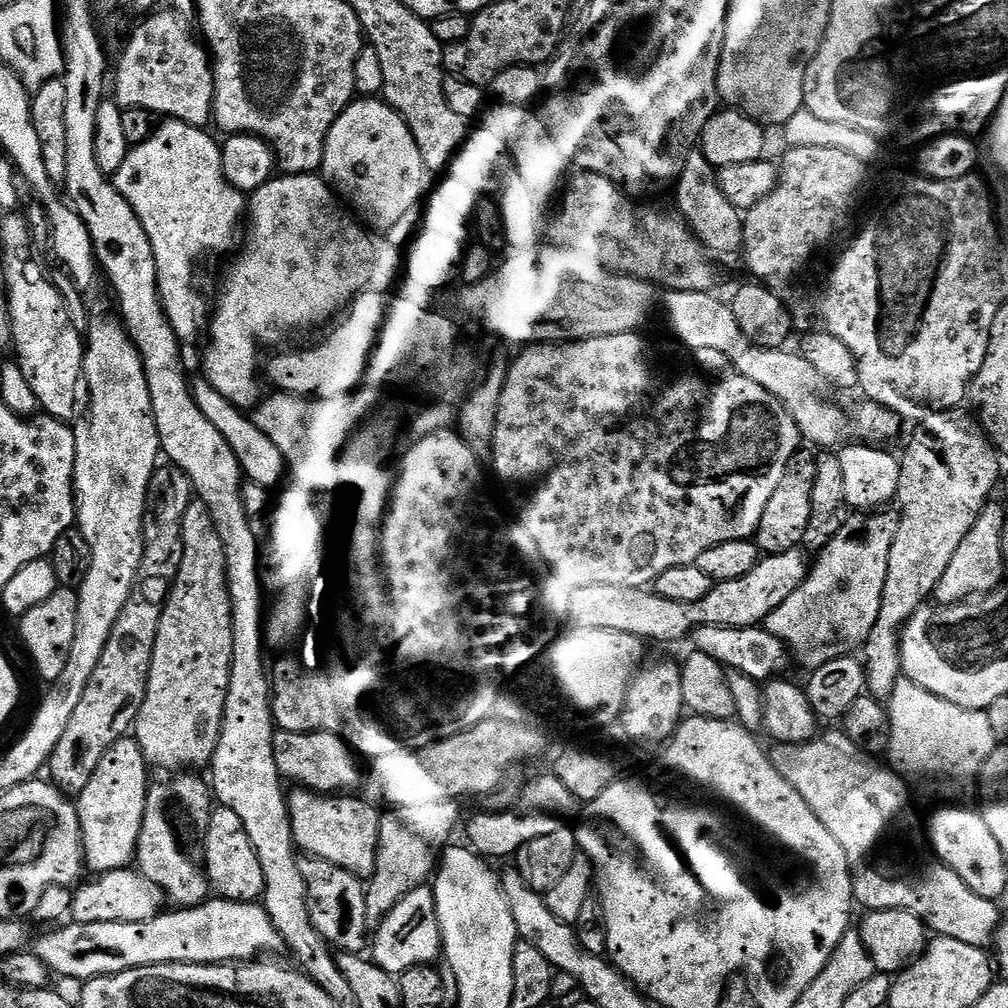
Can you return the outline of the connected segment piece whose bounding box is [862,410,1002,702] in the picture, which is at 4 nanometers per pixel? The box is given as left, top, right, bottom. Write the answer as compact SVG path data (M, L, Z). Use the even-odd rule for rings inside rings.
M964 410L951 412L929 412L915 425L916 433L908 440L904 456L899 457L900 473L895 503L900 504L896 518L896 533L890 546L890 562L886 566L886 586L882 590L882 606L878 610L878 622L870 630L870 638L862 649L864 682L867 695L884 702L892 695L894 686L902 679L900 671L900 634L908 617L935 593L946 566L954 556L954 550L962 544L962 538L970 530L981 509L989 501L996 483L1000 480L1001 457L991 440L984 435L975 415Z

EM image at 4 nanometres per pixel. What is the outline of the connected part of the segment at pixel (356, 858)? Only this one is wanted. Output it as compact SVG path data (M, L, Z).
M299 786L293 787L286 796L288 817L292 827L292 841L295 842L301 853L317 856L319 860L325 860L334 866L342 866L342 870L346 870L350 874L367 878L372 876L376 869L376 850L381 813L363 799L351 800L352 798L348 794L321 794Z

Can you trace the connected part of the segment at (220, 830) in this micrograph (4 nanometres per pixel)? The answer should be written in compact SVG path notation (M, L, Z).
M220 806L213 811L202 843L208 882L217 897L243 904L259 901L263 897L262 862L258 862L258 854L254 854L254 846L250 846L250 838L246 838L246 826L242 826L242 818L238 818L234 810Z

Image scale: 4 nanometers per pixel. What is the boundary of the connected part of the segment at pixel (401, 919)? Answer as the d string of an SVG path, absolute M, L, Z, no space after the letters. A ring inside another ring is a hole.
M431 887L415 888L413 892L401 898L398 906L394 906L394 910L390 910L387 918L383 920L379 928L375 929L374 943L371 948L373 952L371 955L376 965L393 974L403 974L411 968L428 966L436 962L432 960L441 959L440 927ZM375 940L376 945L374 945Z

